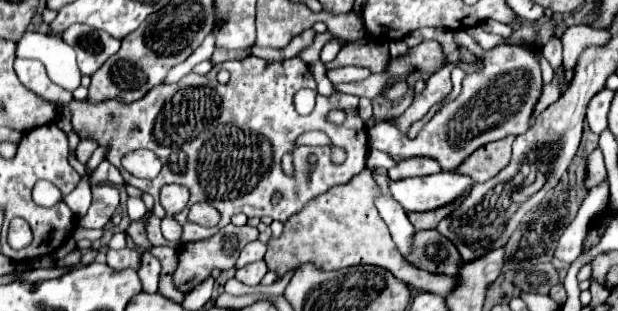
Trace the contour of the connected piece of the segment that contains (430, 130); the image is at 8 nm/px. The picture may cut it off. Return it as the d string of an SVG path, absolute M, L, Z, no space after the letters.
M466 30L453 31L453 39L458 48L466 47L482 62L480 72L466 74L458 98L436 112L416 140L408 140L396 126L382 122L368 130L370 148L398 154L402 158L430 156L438 160L444 170L454 170L476 148L506 136L520 136L530 128L530 116L542 88L540 66L532 50L526 46L498 46L494 50L484 51Z

